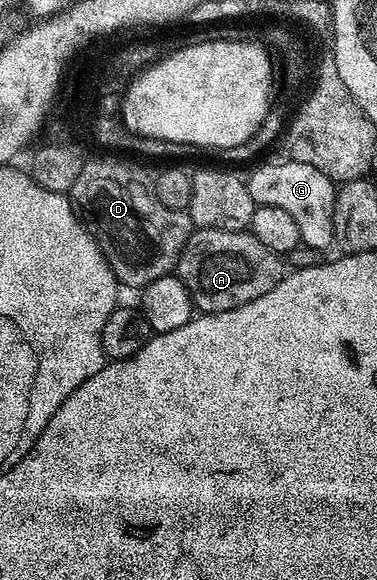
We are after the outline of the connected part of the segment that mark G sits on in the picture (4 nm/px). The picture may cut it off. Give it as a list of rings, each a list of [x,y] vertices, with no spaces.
[[[278,159],[268,165],[259,165],[246,178],[249,195],[253,195],[256,206],[268,205],[281,207],[297,223],[297,231],[301,231],[302,244],[327,251],[335,245],[333,231],[333,211],[337,185],[329,175],[322,174],[316,167],[308,163],[299,163],[290,159]]]

